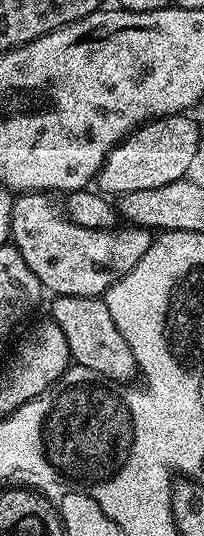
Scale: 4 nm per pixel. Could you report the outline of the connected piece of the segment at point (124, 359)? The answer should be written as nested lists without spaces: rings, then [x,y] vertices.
[[[65,296],[52,297],[50,321],[55,322],[65,332],[65,344],[69,344],[72,363],[84,366],[100,373],[113,382],[130,383],[136,377],[137,367],[133,348],[121,336],[121,328],[113,324],[113,316],[109,313],[106,301],[102,297]]]

